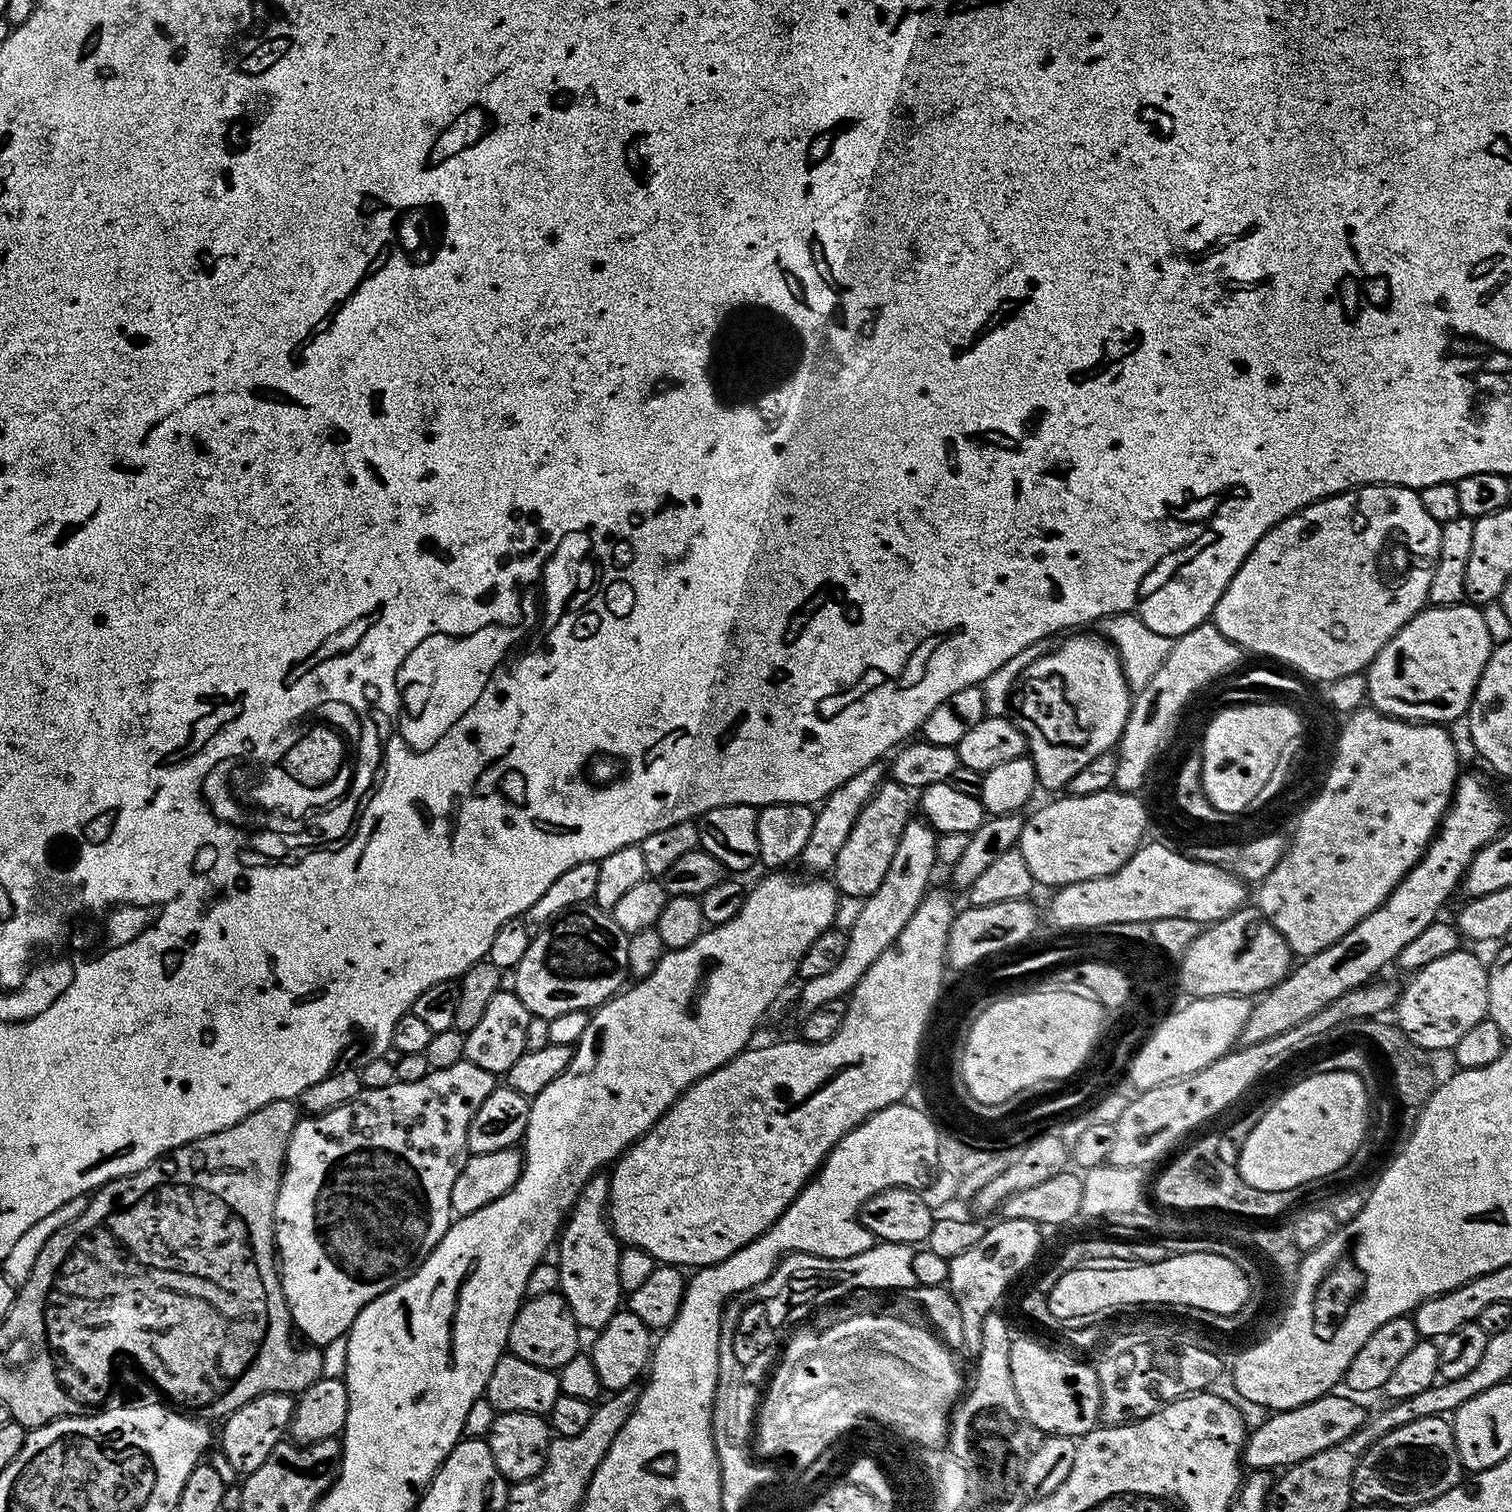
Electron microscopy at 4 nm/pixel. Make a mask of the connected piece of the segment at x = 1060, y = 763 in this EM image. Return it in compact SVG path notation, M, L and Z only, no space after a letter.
M1088 630L1064 639L1068 638L1053 652L1045 651L1026 666L1010 701L1028 740L1028 752L1041 789L1067 789L1070 778L1086 762L1094 762L1098 754L1113 751L1120 743L1134 699L1111 640L1100 634L1091 636Z

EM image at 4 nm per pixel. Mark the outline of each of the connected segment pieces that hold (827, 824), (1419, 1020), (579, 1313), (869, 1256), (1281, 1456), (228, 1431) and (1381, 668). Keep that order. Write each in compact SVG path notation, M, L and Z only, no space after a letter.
M877 762L866 766L866 770L858 770L858 774L854 774L854 778L842 782L842 786L834 789L815 809L816 817L814 826L810 829L810 839L807 840L804 852L799 858L799 863L805 864L812 874L824 874L827 868L829 871L835 865L842 845L846 842L846 837L850 834L858 814L886 779L886 768L885 765L884 768L882 765L883 763Z
M1449 950L1446 958L1434 958L1426 966L1407 977L1408 985L1399 989L1394 1005L1394 1023L1403 1030L1406 1038L1429 1054L1440 1052L1443 1048L1455 1049L1458 1042L1478 1022L1488 1016L1488 968L1472 952Z
M598 1170L582 1185L578 1198L562 1224L558 1236L560 1244L560 1295L566 1298L581 1329L599 1330L610 1322L610 1318L621 1307L622 1293L618 1282L618 1258L621 1243L612 1232L608 1218L608 1186L610 1176L607 1171Z
M883 1242L873 1243L862 1254L852 1256L848 1260L824 1260L820 1256L811 1256L805 1252L793 1252L781 1260L780 1265L775 1268L771 1278L764 1283L767 1295L774 1299L780 1292L790 1290L794 1294L794 1288L800 1292L796 1294L800 1298L802 1308L798 1312L788 1315L789 1321L796 1324L796 1316L801 1320L807 1319L814 1310L810 1304L831 1298L834 1303L841 1297L860 1288L905 1288L911 1290L917 1287L914 1278L914 1266L912 1258L914 1248L911 1244L885 1244Z
M1348 1394L1336 1395L1319 1396L1302 1406L1265 1415L1268 1417L1247 1433L1243 1463L1252 1470L1283 1470L1306 1458L1314 1458L1314 1454L1322 1454L1322 1450L1330 1450L1330 1446L1338 1446L1338 1442L1346 1442L1350 1434L1368 1421L1369 1413L1356 1401L1359 1399Z
M268 1392L265 1396L254 1398L246 1402L238 1410L234 1410L229 1416L223 1417L224 1429L220 1432L220 1448L224 1451L224 1460L240 1472L241 1477L246 1477L274 1450L274 1446L285 1439L292 1420L294 1400L291 1395L282 1392Z
M1465 602L1441 608L1425 606L1368 665L1367 699L1371 707L1399 720L1451 725L1451 720L1467 713L1493 647L1477 605Z

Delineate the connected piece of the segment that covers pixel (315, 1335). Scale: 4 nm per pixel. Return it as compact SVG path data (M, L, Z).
M460 1060L454 1066L446 1066L446 1070L432 1068L426 1078L418 1078L418 1082L393 1082L381 1088L364 1088L357 1091L344 1104L337 1108L329 1108L320 1116L305 1115L297 1119L294 1130L288 1139L288 1149L284 1159L284 1174L280 1178L280 1193L276 1199L276 1239L275 1251L278 1253L278 1271L280 1285L292 1315L292 1322L297 1333L300 1332L309 1340L309 1345L324 1346L332 1344L343 1337L356 1316L363 1308L378 1298L386 1290L400 1284L413 1272L416 1265L423 1262L438 1246L438 1242L446 1234L452 1224L454 1213L450 1202L450 1190L454 1190L454 1182L458 1174L462 1174L462 1166L466 1166L469 1158L466 1130L470 1130L470 1118L478 1111L478 1106L486 1102L490 1090L498 1087L497 1073L482 1070L482 1066L474 1066L469 1060Z

